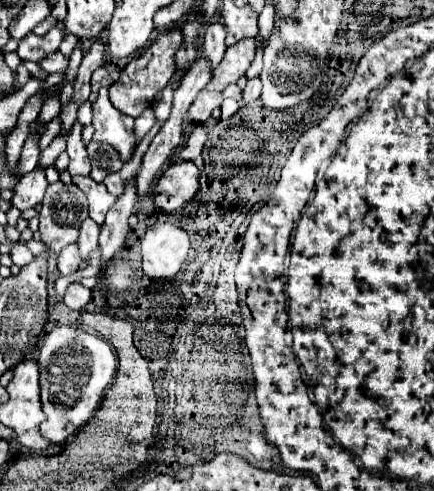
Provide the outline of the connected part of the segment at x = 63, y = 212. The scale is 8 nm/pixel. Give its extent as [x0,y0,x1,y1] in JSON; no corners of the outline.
[39,181,87,253]

